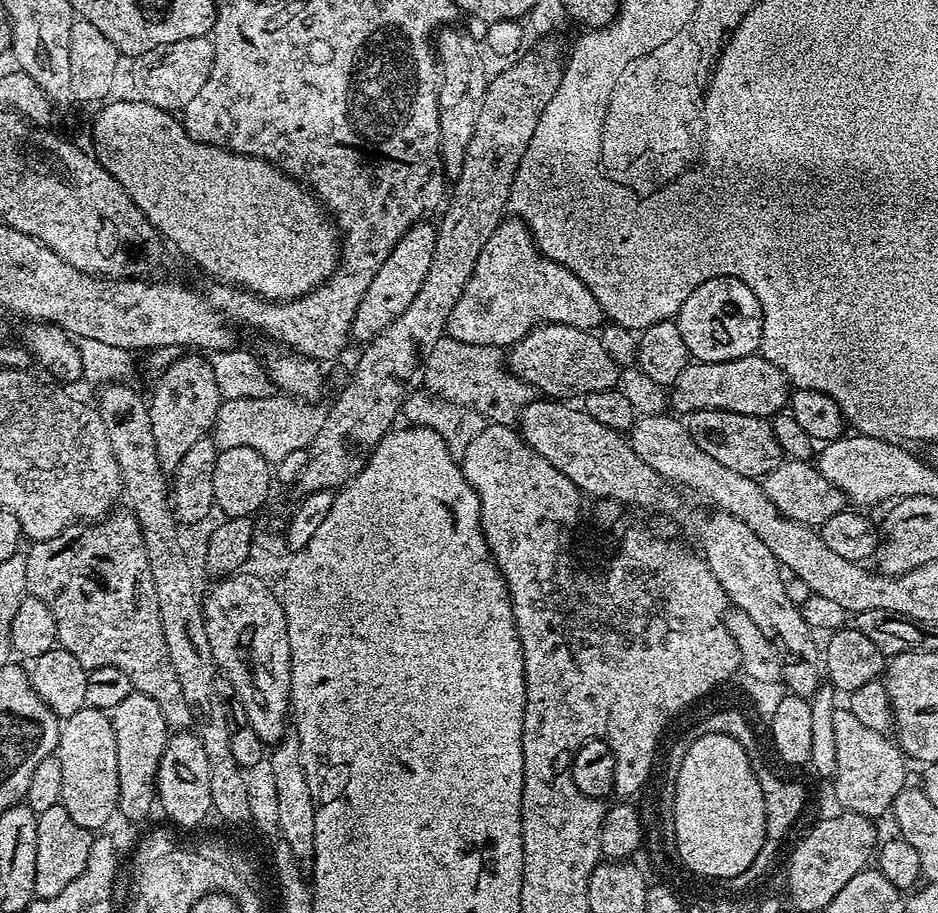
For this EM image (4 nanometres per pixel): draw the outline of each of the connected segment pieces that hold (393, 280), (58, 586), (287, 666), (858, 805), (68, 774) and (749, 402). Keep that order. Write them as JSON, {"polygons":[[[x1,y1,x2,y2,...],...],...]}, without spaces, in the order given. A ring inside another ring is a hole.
{"polygons":[[[435,223,411,224,406,234,402,234,402,238,394,246,394,250,390,250,386,262,378,266,378,274,374,274,374,282,370,282,362,302,358,302,358,310,354,314,350,333,353,341,373,340,378,334,382,334,382,330,386,330,386,326,390,326,390,322,394,322,394,318,398,318,398,314,402,314,402,310,406,310,406,306,410,306,410,302,414,302,414,297,418,295,418,290,430,270,430,262,434,259,436,229]],[[131,510,123,511,113,511,95,522,69,524,54,534,54,538,35,541,24,556,27,591,50,606,50,614,54,614,58,626,59,647,74,654,86,669,118,666,118,670,130,678,135,691,158,702,158,710,162,710,169,729,188,730,194,724,192,707,182,694,182,686,178,686,178,674,174,674,170,650,166,650,166,634,162,634,162,618,158,614,158,594,154,594,154,578,150,578,150,562,146,558,140,523]],[[245,570,229,574,215,581,216,585,202,600,204,625,210,642,212,658,217,669,228,679,230,687,240,699,240,708,244,711,247,727,258,734,266,746,275,746,290,732,290,701,292,699,292,655,290,638,284,606,279,595,271,592,270,584,262,578,254,577]],[[846,706,836,708,834,714,834,746,836,747,836,774,831,777,832,792,841,809,877,818,891,809,898,794,906,787,904,781,904,752,889,737,878,730,870,730,858,722]],[[82,707,63,721,58,755,62,762,62,803,78,826,100,830,118,808,118,750,107,711]],[[759,354,743,356,726,362,689,362,686,370,678,374,678,382,670,386,670,404,680,414,713,408,737,412,747,416,772,418,775,412,785,411,790,400,790,381,784,371]]]}

